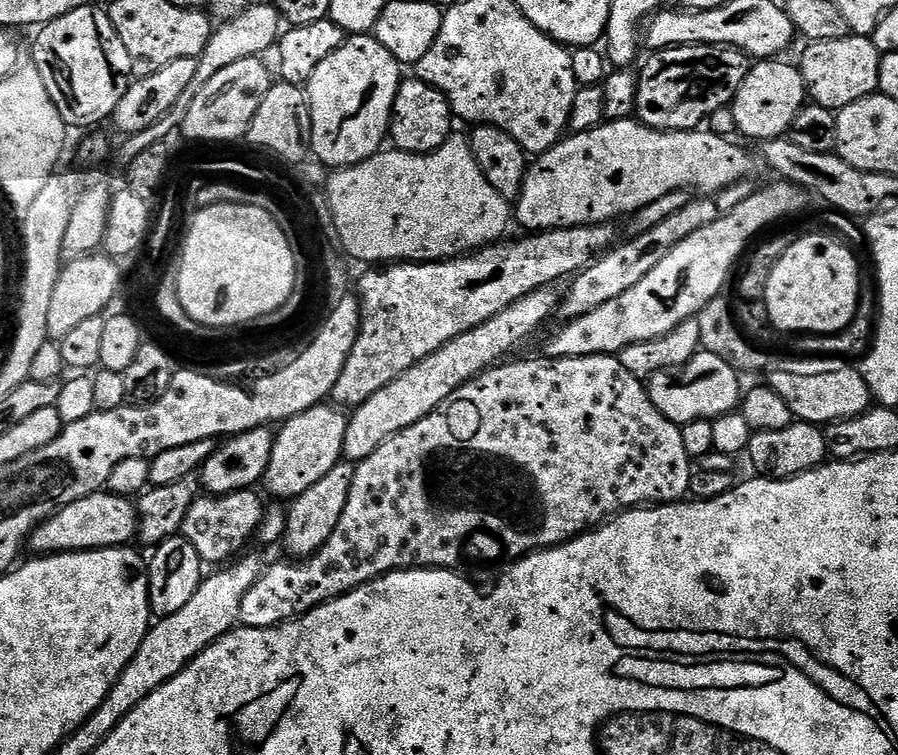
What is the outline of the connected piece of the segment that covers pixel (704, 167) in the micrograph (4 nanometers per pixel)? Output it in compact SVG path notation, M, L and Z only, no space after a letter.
M636 118L610 120L589 132L565 135L550 151L539 153L531 161L520 199L514 204L515 219L517 216L528 230L606 224L615 221L615 216L635 214L642 206L650 206L650 202L674 190L686 188L696 194L715 194L735 184L751 181L756 172L757 153L755 156L747 152L736 142L726 136L716 136L710 130L659 132L656 128L647 128Z

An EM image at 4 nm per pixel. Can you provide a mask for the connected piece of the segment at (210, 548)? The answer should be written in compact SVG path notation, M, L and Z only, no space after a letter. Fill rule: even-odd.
M247 488L241 492L231 492L225 496L215 497L211 494L201 494L197 496L194 506L190 506L190 511L186 514L186 522L182 535L194 550L198 550L200 559L208 566L224 566L234 557L237 557L251 540L259 533L260 522L264 517L265 501L260 501L259 491Z

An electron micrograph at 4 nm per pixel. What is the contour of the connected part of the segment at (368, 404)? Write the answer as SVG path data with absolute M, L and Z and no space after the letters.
M551 287L540 288L524 296L482 326L454 338L446 346L434 350L434 354L422 358L422 362L410 366L410 370L394 378L394 382L382 386L378 394L370 394L370 398L366 398L366 402L358 405L348 416L343 459L359 462L370 458L370 454L374 454L374 450L378 450L382 442L406 430L406 426L414 426L414 422L426 418L426 414L430 414L442 401L450 398L454 390L458 390L481 372L487 372L497 362L503 361L507 357L504 355L511 348L522 343L554 316L558 308L558 296L552 291Z

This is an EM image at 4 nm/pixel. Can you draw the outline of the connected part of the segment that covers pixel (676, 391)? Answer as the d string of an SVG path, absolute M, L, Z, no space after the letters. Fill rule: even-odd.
M701 350L684 368L662 370L651 376L646 387L650 402L658 406L660 413L670 418L670 422L683 426L695 420L717 420L722 414L737 411L742 399L740 380L741 373L732 368L730 362L718 358L718 354Z

